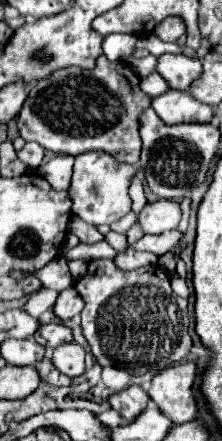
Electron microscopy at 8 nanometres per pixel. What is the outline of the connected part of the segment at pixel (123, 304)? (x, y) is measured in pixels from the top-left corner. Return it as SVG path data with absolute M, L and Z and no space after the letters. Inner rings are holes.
M91 260L87 274L75 282L85 300L81 328L95 360L101 366L127 368L129 374L155 374L181 362L191 346L187 300L171 288L169 274L161 266L143 266L129 272L119 270L113 260ZM153 356L163 356L163 366Z

